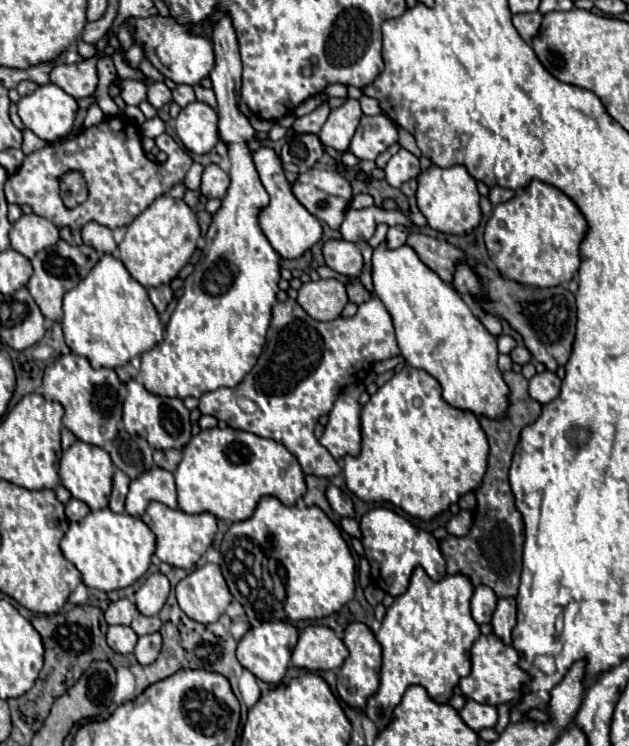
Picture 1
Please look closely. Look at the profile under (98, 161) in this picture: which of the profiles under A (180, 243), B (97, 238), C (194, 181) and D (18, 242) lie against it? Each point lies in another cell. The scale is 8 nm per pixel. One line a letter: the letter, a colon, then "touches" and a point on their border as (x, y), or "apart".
A: touches (144, 209)
B: touches (98, 224)
C: touches (187, 172)
D: touches (47, 219)

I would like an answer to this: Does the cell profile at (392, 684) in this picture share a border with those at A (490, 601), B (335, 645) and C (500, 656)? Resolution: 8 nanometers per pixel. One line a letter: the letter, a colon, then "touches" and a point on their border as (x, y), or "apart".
A: touches (470, 609)
B: apart
C: touches (470, 660)

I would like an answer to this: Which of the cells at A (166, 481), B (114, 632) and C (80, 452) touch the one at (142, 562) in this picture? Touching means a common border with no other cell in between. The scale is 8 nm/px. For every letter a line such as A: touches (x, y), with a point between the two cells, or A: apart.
A: touches (132, 515)
B: apart
C: touches (100, 509)

